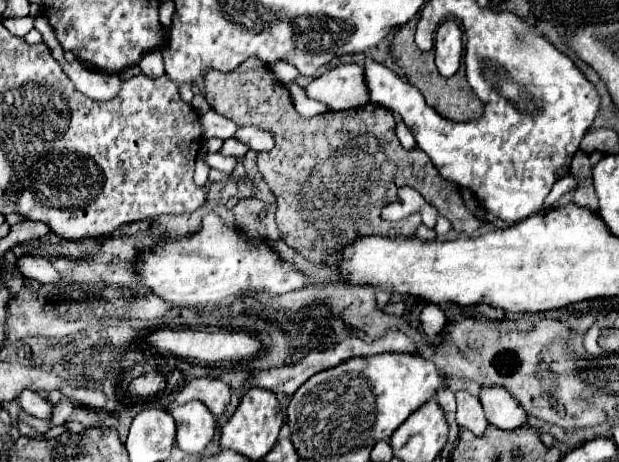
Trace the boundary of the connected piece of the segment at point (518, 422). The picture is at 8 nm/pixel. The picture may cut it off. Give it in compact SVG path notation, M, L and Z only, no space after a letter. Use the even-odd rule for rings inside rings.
M490 387L480 391L480 401L486 413L486 419L498 429L510 431L524 427L528 423L526 411L514 401L514 397L502 387Z

